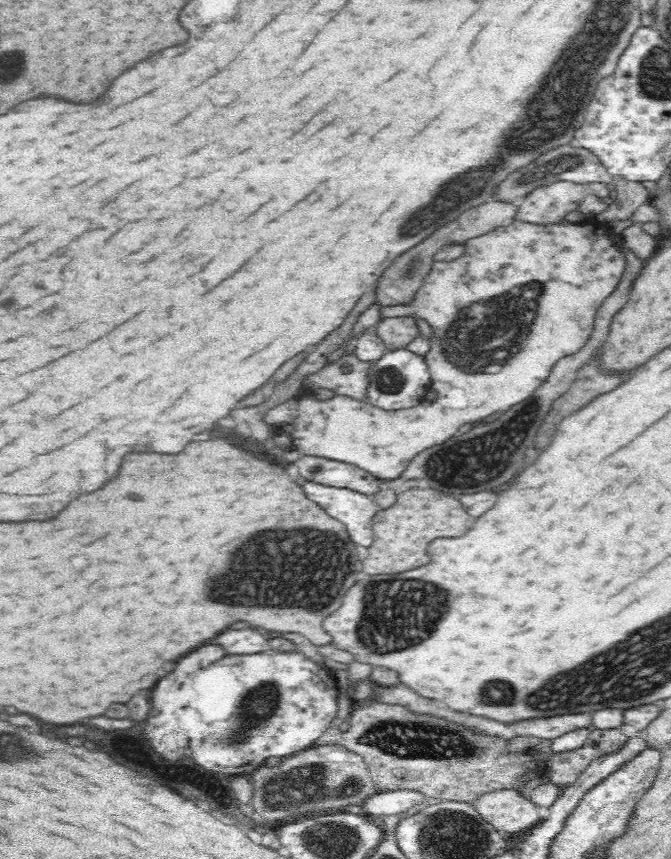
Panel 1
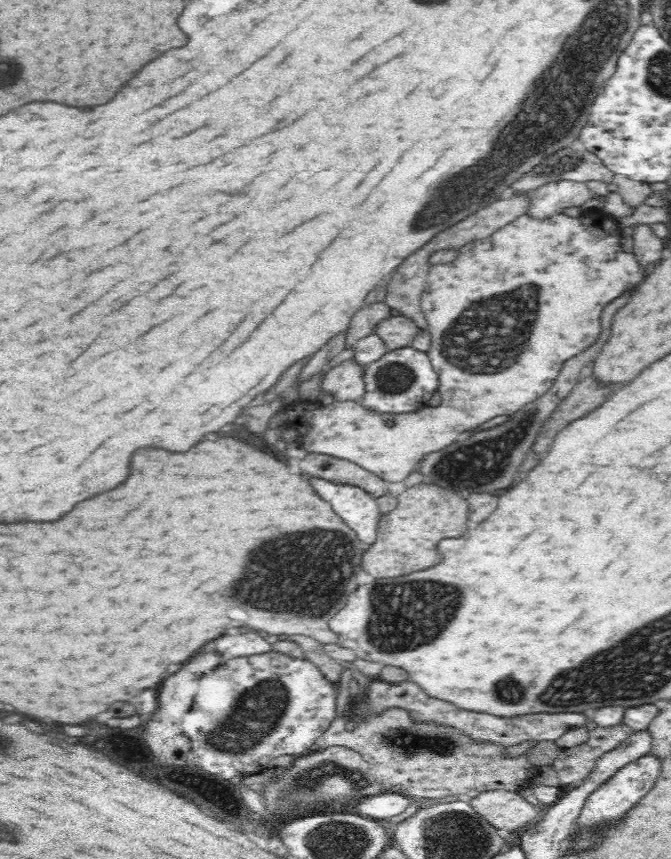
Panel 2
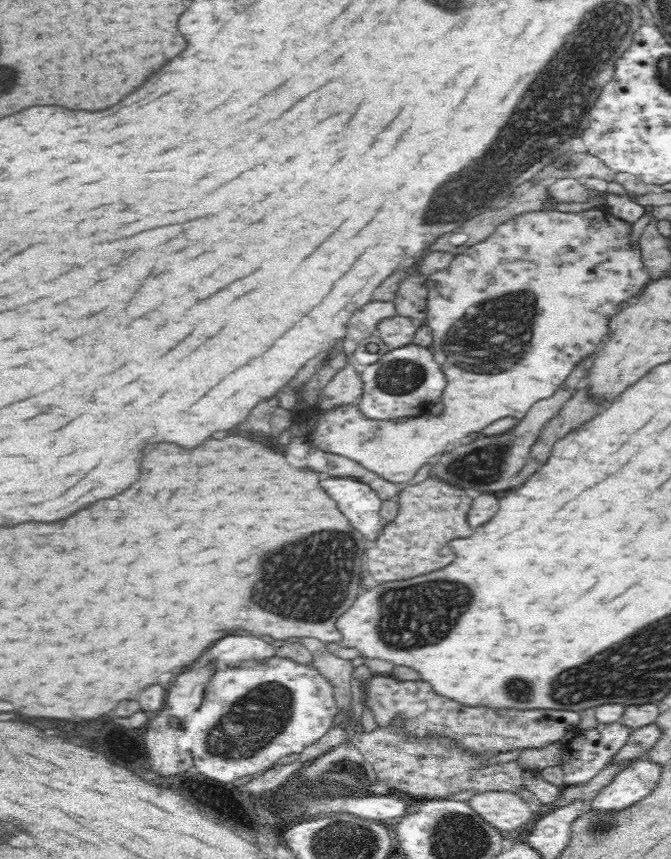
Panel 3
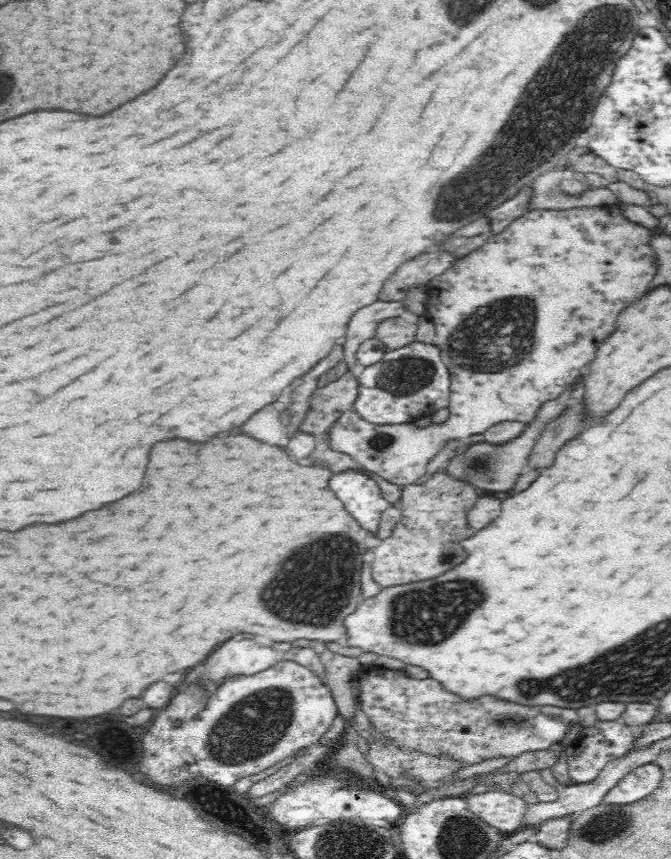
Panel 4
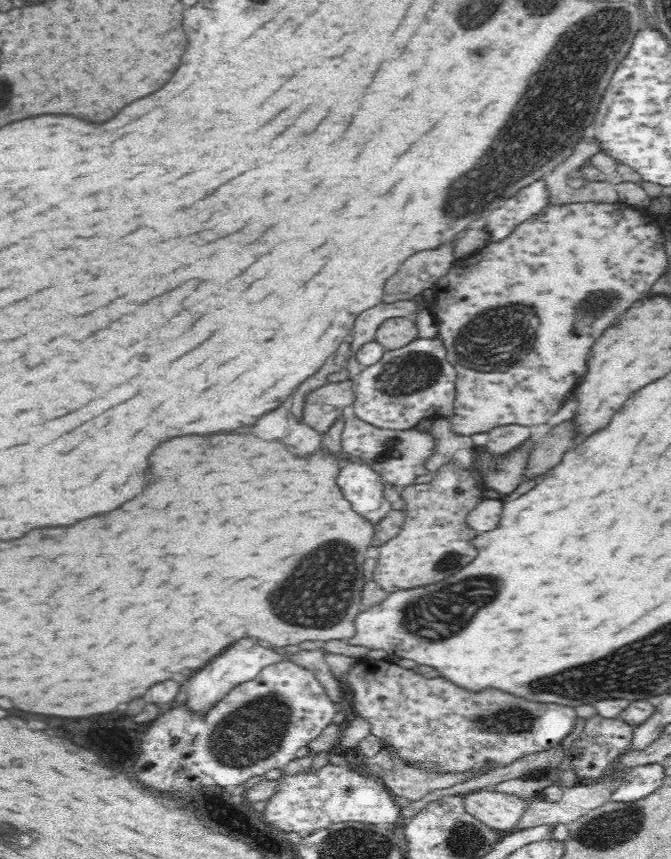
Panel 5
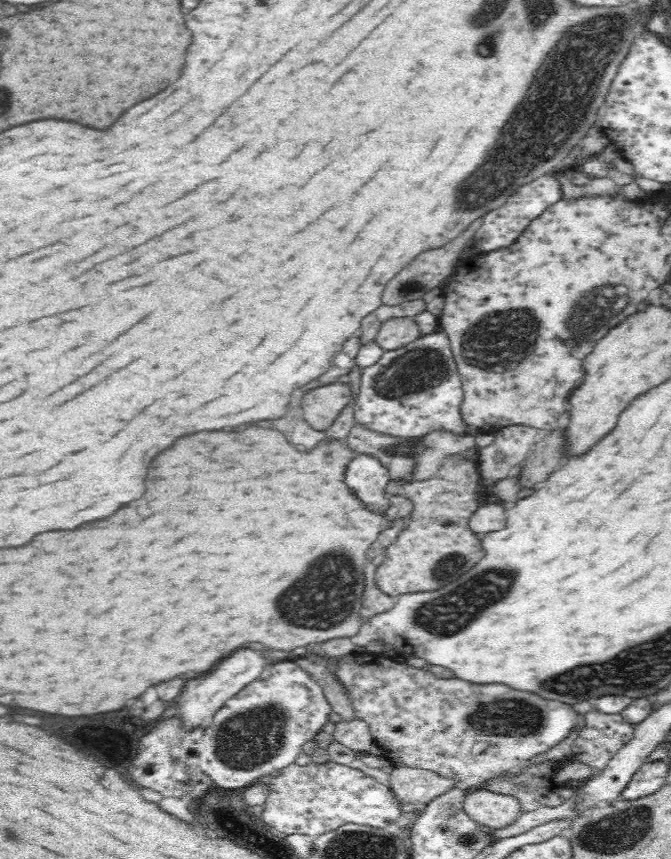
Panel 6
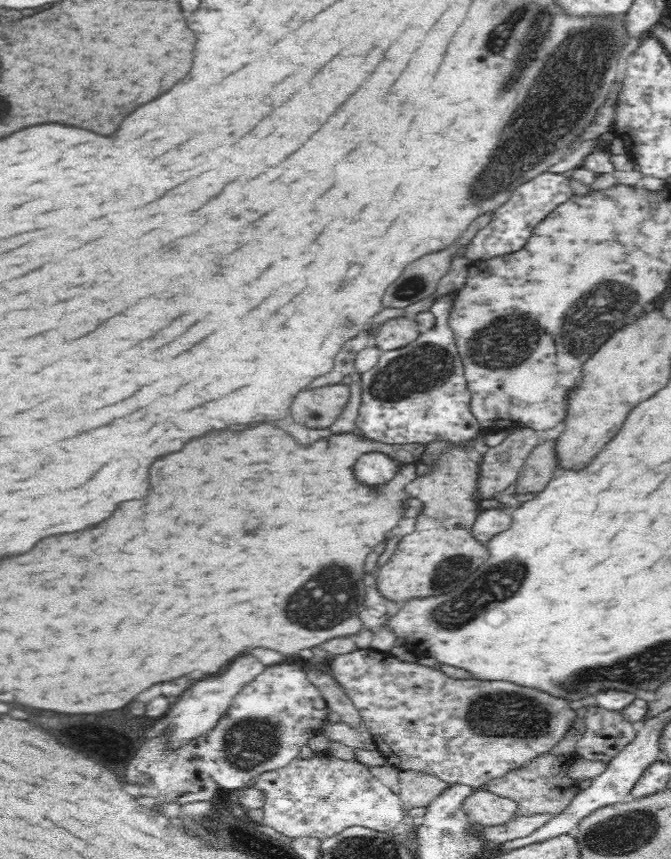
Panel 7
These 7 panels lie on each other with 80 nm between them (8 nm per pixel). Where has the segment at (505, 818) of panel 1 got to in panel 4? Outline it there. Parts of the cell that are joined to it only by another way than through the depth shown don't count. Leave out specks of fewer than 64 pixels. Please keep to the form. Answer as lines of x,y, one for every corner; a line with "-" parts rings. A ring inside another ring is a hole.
488,791
464,798
472,813
505,835
510,835
524,825
524,814
529,805
513,793

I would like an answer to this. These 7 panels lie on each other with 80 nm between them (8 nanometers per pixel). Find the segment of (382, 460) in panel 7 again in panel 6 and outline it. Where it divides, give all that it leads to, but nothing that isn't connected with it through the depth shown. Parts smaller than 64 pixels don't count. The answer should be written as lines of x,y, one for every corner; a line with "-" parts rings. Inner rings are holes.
364,454
356,456
344,472
344,484
352,490
356,500
374,514
384,514
390,506
386,500
386,485
390,481
388,472
380,466
378,460

